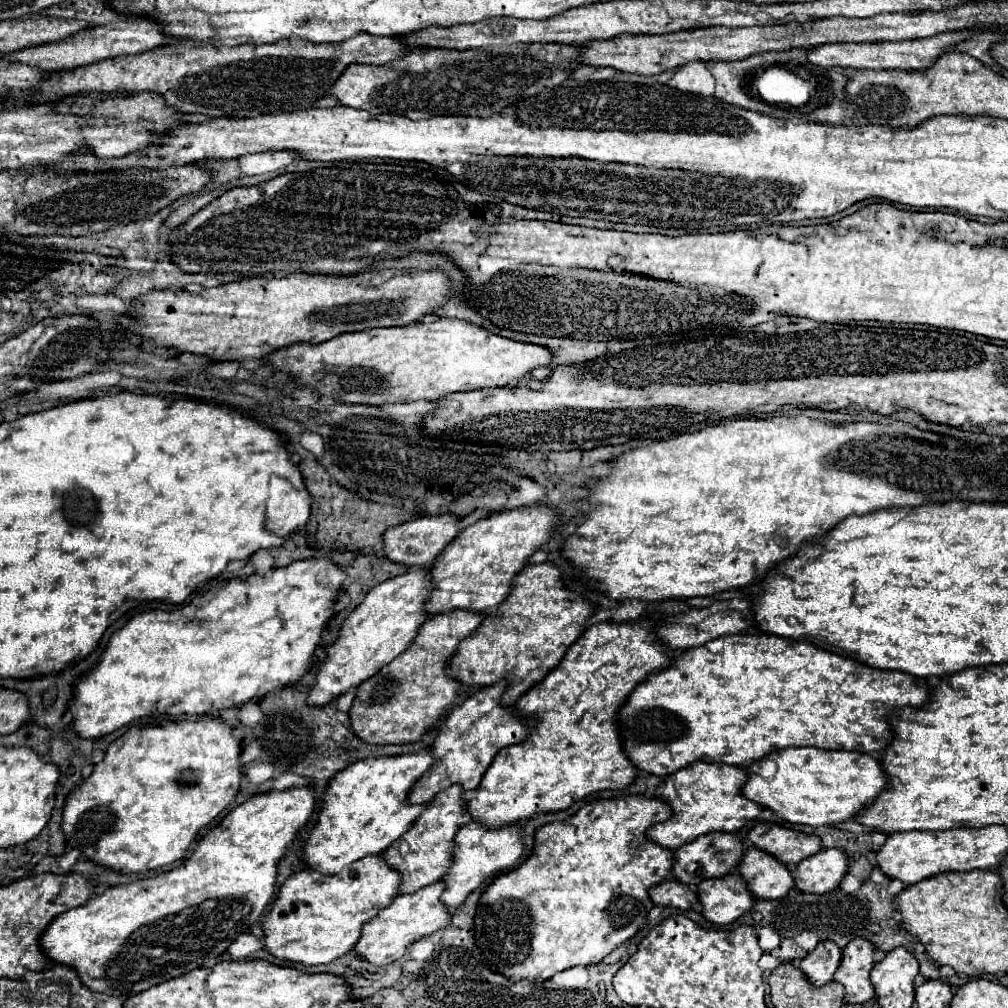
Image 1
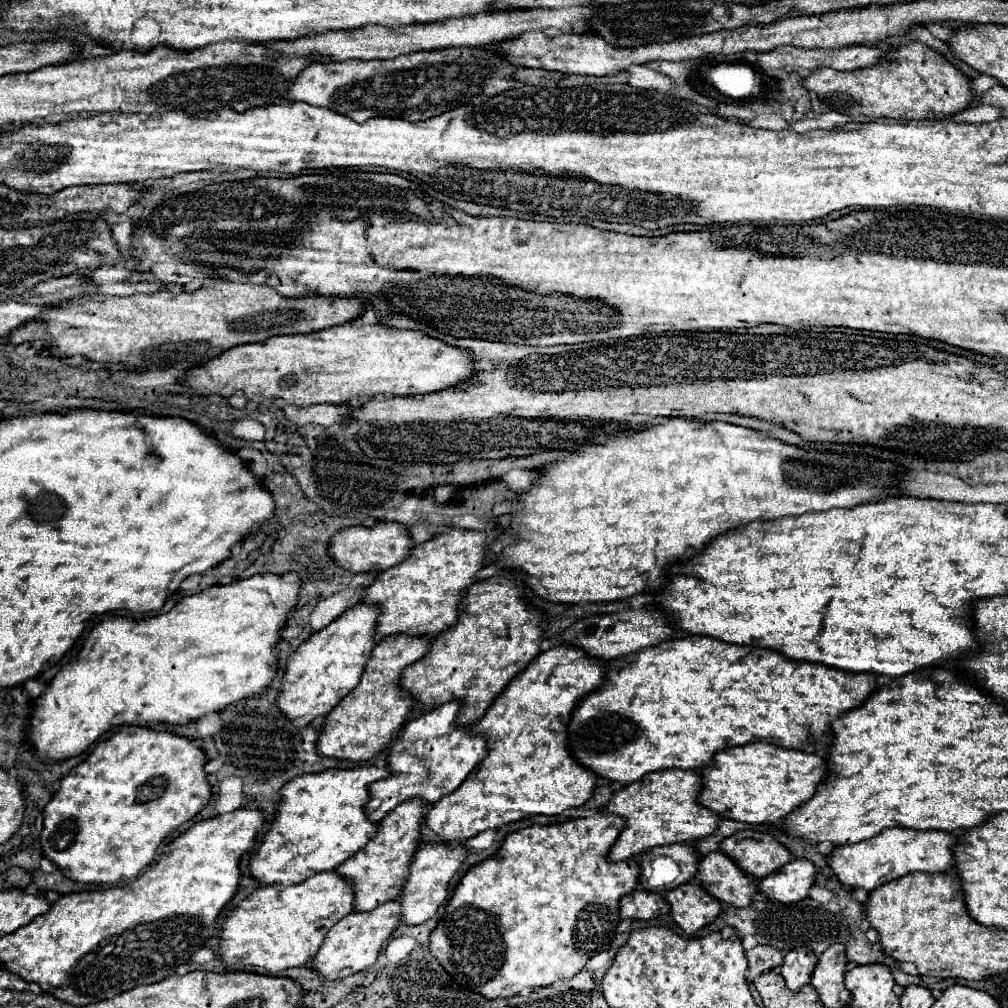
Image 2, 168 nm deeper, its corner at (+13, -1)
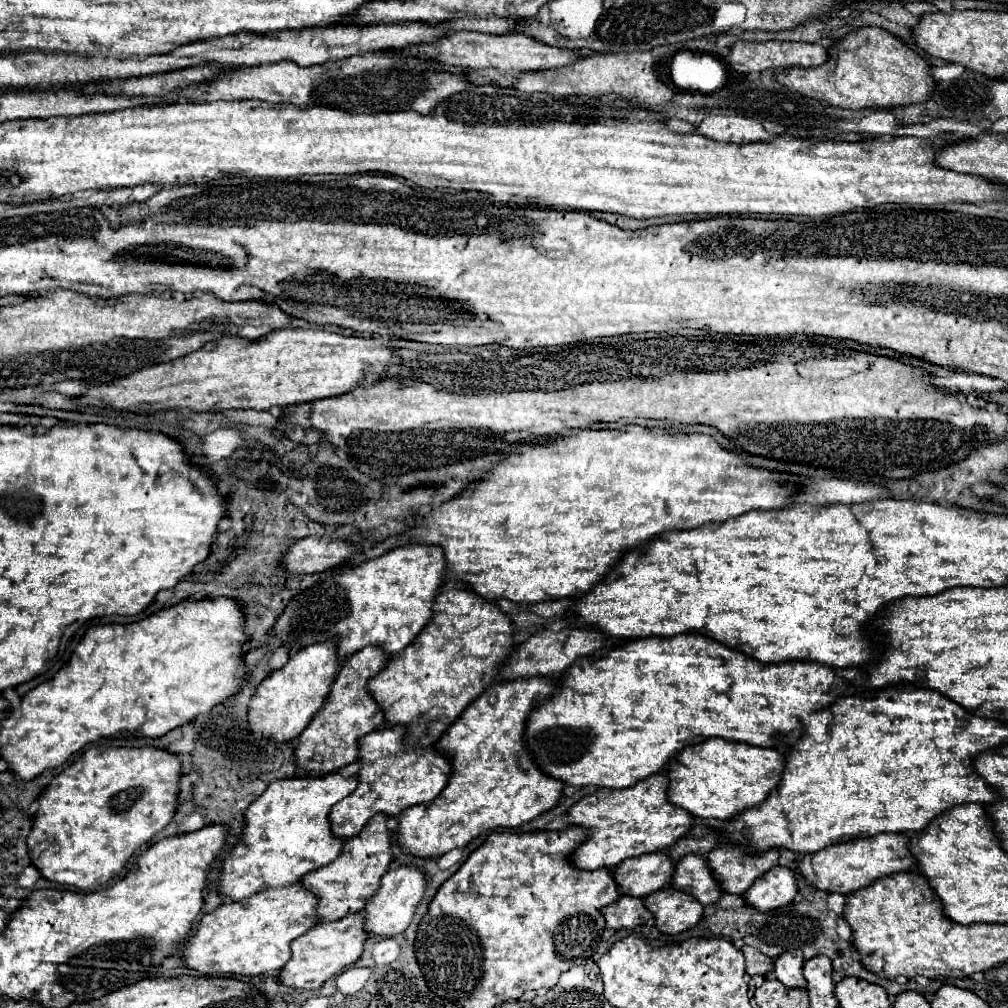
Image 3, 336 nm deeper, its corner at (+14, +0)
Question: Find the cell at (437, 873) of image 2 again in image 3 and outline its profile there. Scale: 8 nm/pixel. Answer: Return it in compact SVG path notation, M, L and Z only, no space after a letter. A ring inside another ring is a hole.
M396 866L394 870L390 868L382 876L378 892L372 898L368 898L368 902L364 906L364 930L368 934L376 934L376 936L384 936L384 938L404 932L408 928L408 924L412 922L412 916L416 912L418 902L424 896L424 890L426 890L426 880L418 868L414 868L414 866Z

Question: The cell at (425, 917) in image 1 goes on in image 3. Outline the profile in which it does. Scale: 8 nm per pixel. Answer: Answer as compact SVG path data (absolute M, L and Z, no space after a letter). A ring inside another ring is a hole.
M362 912L350 914L336 922L322 922L310 928L310 932L292 940L292 958L284 964L278 974L278 982L292 990L318 990L330 976L338 976L346 966L354 964L364 950L368 934L364 932Z

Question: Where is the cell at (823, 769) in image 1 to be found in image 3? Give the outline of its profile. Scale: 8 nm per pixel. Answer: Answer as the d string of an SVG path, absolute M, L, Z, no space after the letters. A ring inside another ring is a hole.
M708 738L700 744L692 744L682 748L668 764L666 776L670 780L670 786L666 790L666 796L670 804L676 804L678 808L684 808L688 814L698 818L714 818L714 820L728 820L736 814L740 814L746 808L754 808L766 800L766 794L776 788L780 782L784 758L780 752L760 746L748 746L742 742L728 742L724 738Z

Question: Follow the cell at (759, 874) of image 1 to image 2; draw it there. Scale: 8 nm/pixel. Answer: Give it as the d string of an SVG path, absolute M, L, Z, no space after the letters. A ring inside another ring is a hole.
M721 851L709 853L701 859L695 879L701 881L701 885L705 885L705 889L709 889L709 893L713 893L719 901L735 907L751 905L753 895L759 891L759 879L749 877Z

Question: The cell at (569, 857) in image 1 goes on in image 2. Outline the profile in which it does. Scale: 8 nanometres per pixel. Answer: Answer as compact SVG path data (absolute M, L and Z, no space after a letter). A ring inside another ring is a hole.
M599 811L593 817L581 817L581 819L569 819L565 823L557 823L557 825L531 825L525 827L521 831L509 833L501 845L501 849L489 857L487 861L471 867L465 877L461 879L461 883L457 885L451 901L445 907L445 917L441 919L441 923L437 925L437 929L431 933L431 953L441 961L441 965L445 967L445 971L463 987L473 989L485 997L513 997L517 995L521 989L525 987L543 987L543 985L551 985L553 981L565 979L565 977L573 977L577 975L583 967L585 961L591 959L597 951L607 949L611 939L615 937L617 925L621 921L619 917L619 901L623 895L631 893L637 883L639 883L639 863L635 859L627 859L627 861L611 861L609 859L609 849L615 845L619 833L625 827L625 819L621 815L615 813L607 813L607 811Z

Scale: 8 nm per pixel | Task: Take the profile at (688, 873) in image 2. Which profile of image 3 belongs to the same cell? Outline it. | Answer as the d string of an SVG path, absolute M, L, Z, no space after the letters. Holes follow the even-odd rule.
M664 852L642 854L640 858L628 858L612 868L612 876L620 894L646 898L648 894L666 886L672 878L674 864Z

